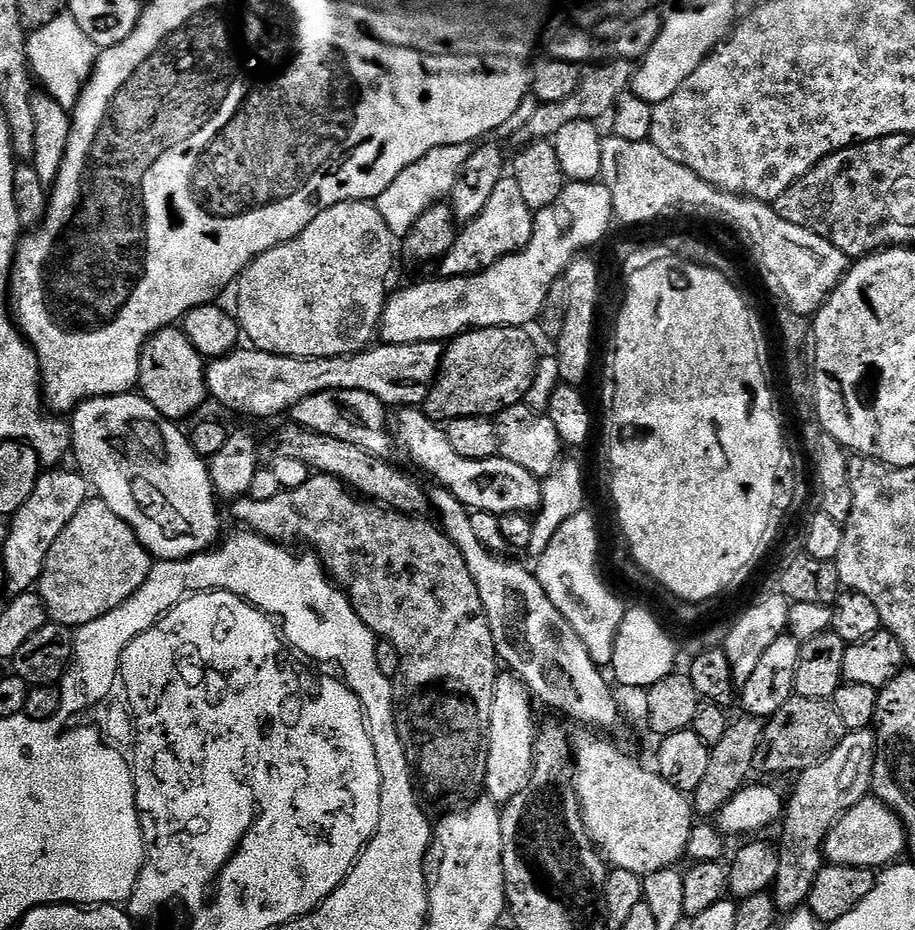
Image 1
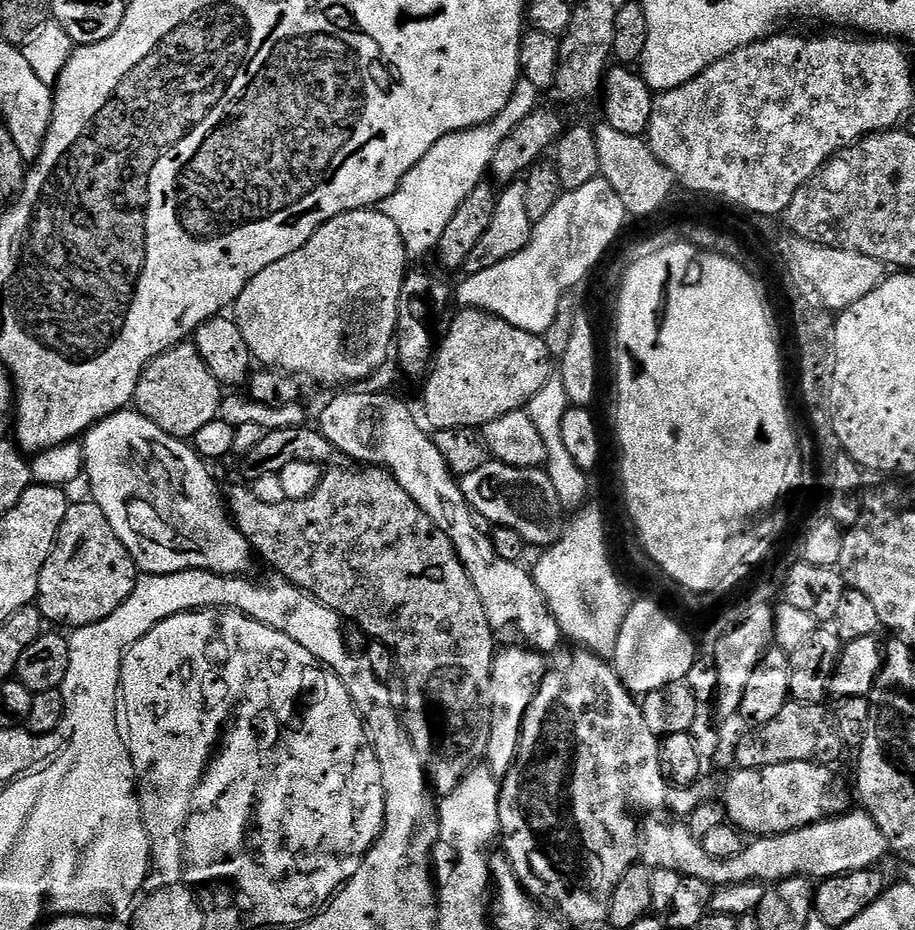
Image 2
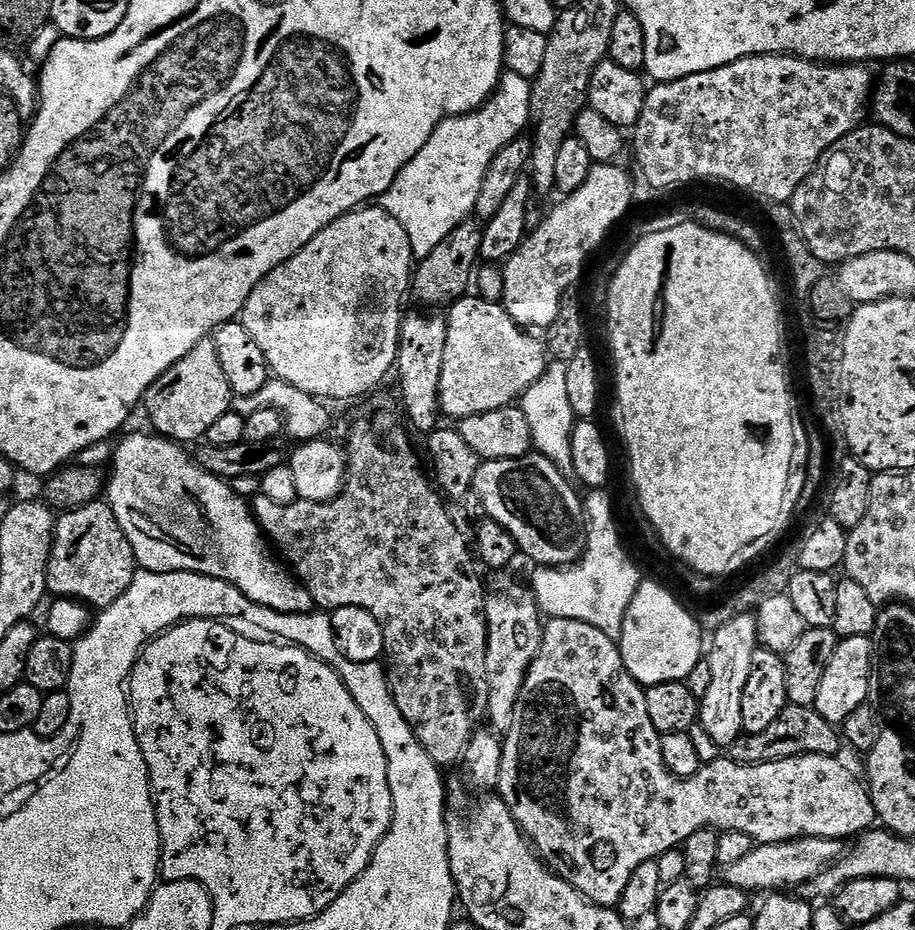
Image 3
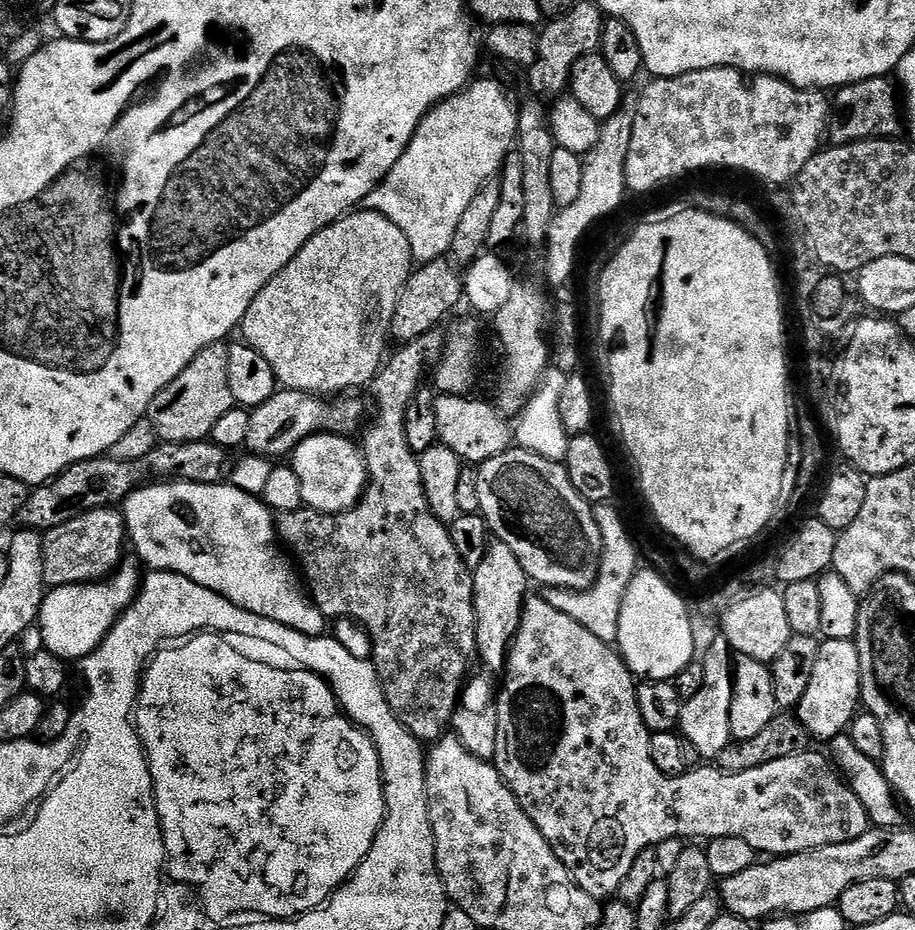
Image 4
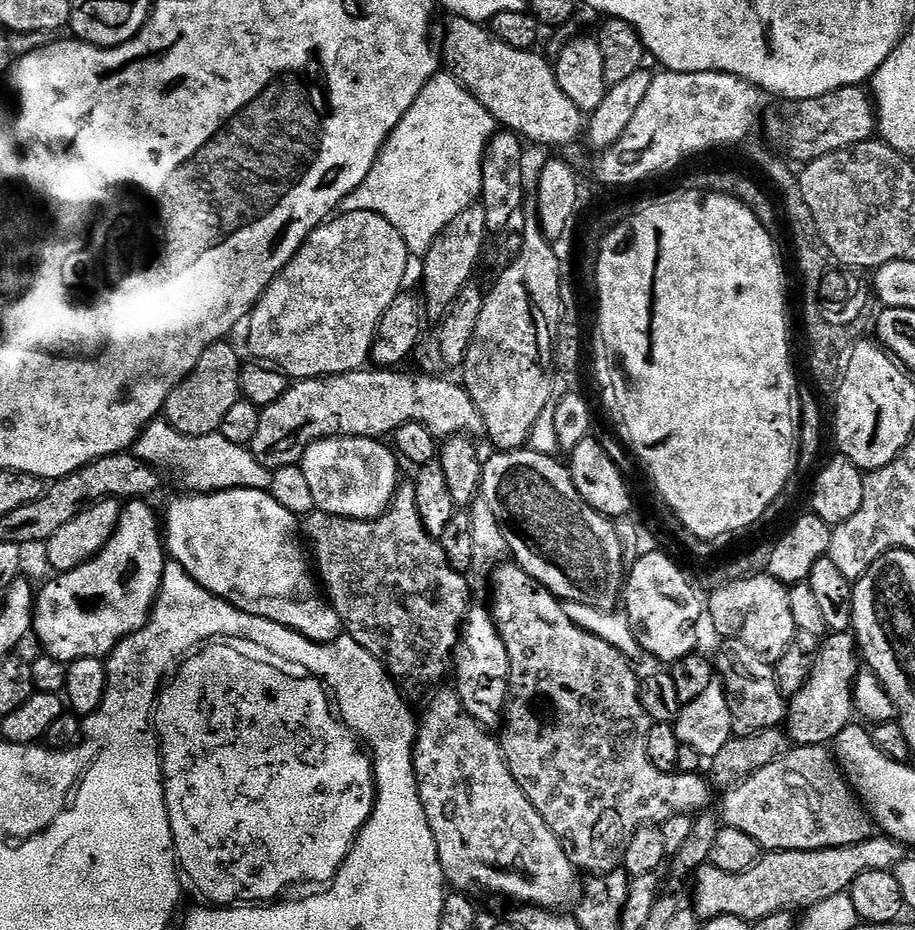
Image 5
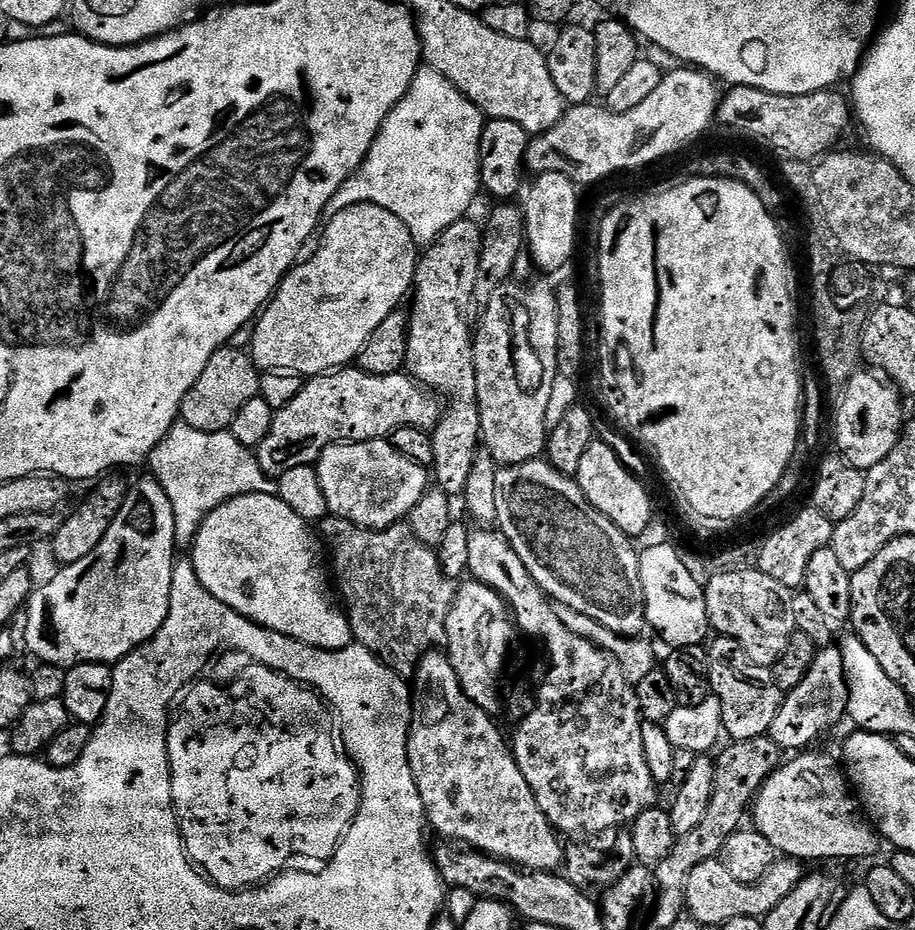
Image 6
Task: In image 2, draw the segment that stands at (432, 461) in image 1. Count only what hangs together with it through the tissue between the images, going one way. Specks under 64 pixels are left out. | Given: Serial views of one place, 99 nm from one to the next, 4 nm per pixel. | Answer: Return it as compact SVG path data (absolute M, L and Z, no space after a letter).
M489 462L474 470L474 474L466 474L460 480L460 488L472 510L484 514L492 526L518 530L525 545L537 544L537 549L543 550L559 540L562 531L560 499L543 467L519 468Z

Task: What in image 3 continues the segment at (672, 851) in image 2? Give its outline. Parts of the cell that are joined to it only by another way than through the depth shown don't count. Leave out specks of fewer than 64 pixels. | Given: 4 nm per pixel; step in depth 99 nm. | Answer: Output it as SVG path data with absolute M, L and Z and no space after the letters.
M802 838L777 844L756 844L739 862L723 865L723 883L749 894L772 894L777 890L794 890L822 874L846 851L845 841L830 838Z

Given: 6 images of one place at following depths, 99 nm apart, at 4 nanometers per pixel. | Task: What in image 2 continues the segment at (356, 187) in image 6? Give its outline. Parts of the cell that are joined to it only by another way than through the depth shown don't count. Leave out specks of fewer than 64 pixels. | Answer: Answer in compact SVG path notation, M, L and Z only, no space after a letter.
M524 79L516 81L514 94L510 102L490 122L478 125L477 128L467 128L461 132L446 134L446 138L438 138L430 150L426 150L426 158L418 162L400 180L400 185L384 200L381 200L378 208L398 226L398 234L402 234L404 249L409 257L424 256L435 253L442 233L446 231L446 225L458 206L466 200L466 194L474 190L474 186L480 184L489 175L494 158L494 150L498 150L502 138L526 118L538 107L541 92Z

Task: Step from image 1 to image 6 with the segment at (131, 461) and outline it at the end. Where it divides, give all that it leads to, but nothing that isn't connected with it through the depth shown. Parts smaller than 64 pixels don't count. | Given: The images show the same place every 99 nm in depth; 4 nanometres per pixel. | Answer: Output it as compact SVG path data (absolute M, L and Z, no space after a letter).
M270 494L239 496L211 509L205 516L208 517L201 522L196 541L192 544L191 571L198 577L201 586L218 598L218 602L230 606L230 610L242 614L255 624L278 630L278 634L286 634L298 642L306 642L306 646L338 652L353 643L348 617L334 599L330 587L330 572L325 557L323 560L316 556L318 536L313 529L313 533L308 529L311 528L309 521L298 518L298 514L294 514L286 502Z

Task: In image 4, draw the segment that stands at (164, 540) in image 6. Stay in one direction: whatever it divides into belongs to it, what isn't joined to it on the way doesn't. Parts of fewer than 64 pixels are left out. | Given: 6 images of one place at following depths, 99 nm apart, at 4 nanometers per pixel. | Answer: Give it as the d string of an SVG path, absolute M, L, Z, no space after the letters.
M130 560L121 563L108 581L96 581L93 584L71 584L61 588L52 588L45 595L44 604L40 607L38 629L44 639L43 647L54 655L60 656L65 662L76 662L90 655L108 636L115 626L121 613L136 600L142 583L142 572Z

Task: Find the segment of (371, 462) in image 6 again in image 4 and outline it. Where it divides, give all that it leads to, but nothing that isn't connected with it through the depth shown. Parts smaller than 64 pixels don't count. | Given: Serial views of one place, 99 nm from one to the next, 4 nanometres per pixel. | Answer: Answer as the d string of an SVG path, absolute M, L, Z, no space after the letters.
M317 434L306 438L290 456L290 467L302 482L302 496L309 508L319 512L342 512L364 497L368 486L368 463L359 443L351 444L344 434Z

